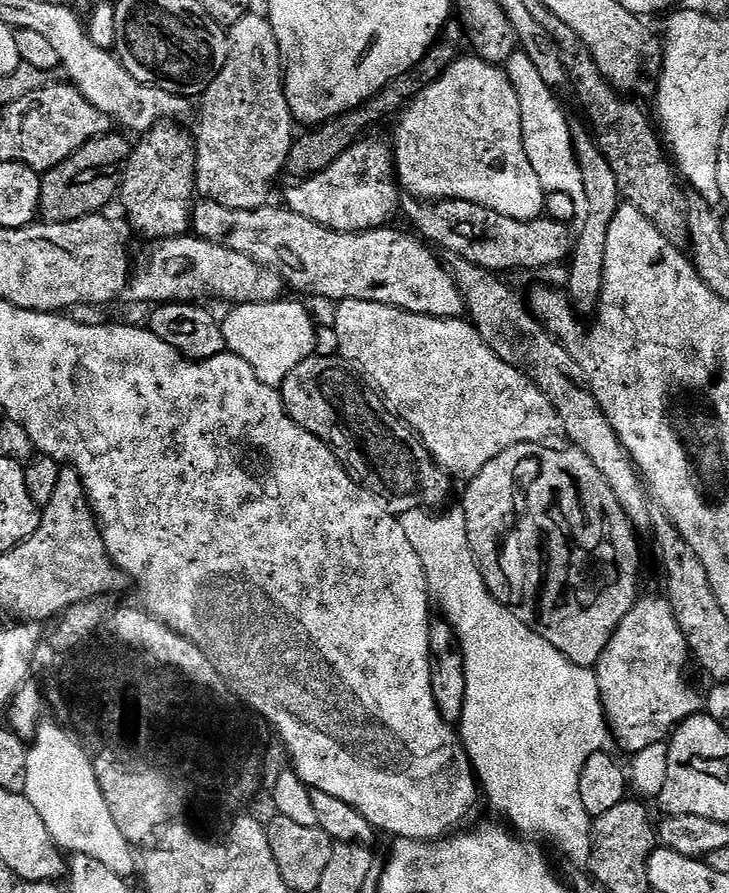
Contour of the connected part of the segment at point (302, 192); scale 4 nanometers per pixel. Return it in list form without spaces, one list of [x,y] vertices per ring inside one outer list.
[[[362,138],[358,143],[350,145],[333,164],[326,166],[322,174],[314,174],[292,185],[284,192],[283,203],[294,214],[302,214],[310,222],[335,232],[369,232],[375,228],[383,228],[395,212],[402,208],[402,189],[398,183],[394,152],[380,140]]]

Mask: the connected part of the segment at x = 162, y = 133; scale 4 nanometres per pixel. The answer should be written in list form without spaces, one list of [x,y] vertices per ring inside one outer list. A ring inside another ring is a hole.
[[[176,122],[155,124],[135,141],[124,180],[120,183],[119,203],[124,203],[128,224],[148,242],[169,240],[189,231],[196,191],[196,146]]]

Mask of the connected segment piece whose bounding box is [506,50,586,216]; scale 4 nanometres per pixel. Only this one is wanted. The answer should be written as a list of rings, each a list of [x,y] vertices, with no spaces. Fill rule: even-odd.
[[[516,51],[508,59],[506,75],[514,88],[514,94],[518,96],[526,158],[530,158],[534,174],[538,174],[538,182],[542,182],[545,193],[567,194],[574,201],[574,214],[579,213],[580,216],[584,216],[586,190],[582,186],[582,172],[578,170],[574,154],[570,120],[564,117],[564,112],[556,101],[557,93],[548,88],[546,82],[542,82],[542,78],[538,78],[534,62],[530,62],[530,58],[526,58],[526,54],[522,51]]]

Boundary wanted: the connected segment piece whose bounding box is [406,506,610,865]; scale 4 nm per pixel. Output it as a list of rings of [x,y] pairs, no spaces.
[[[463,507],[451,508],[437,511],[432,520],[422,518],[409,523],[406,538],[422,562],[431,599],[440,603],[445,612],[441,613],[456,632],[464,655],[466,702],[458,725],[460,742],[476,772],[483,799],[492,803],[493,810],[501,812],[518,831],[549,840],[562,855],[583,865],[589,849],[584,845],[586,813],[578,794],[578,778],[582,778],[586,758],[605,751],[610,740],[596,673],[591,668],[579,668],[570,662],[561,652],[554,650],[546,638],[518,622],[508,608],[501,606],[488,593],[468,541]]]

